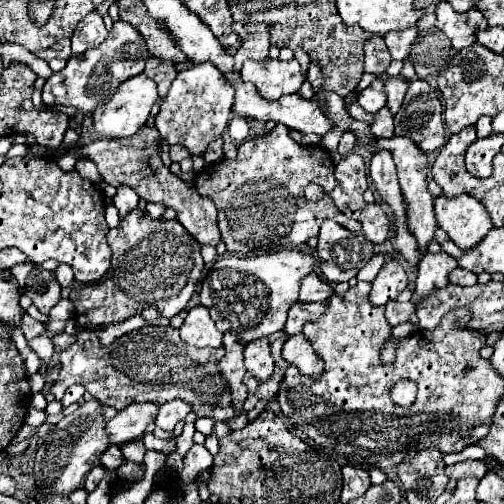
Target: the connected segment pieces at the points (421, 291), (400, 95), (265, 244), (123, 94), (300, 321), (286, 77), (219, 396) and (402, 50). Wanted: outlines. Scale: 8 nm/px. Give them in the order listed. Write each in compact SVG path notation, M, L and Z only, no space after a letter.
M426 252L426 256L422 256L418 264L418 278L416 278L416 290L414 290L412 302L418 304L424 298L428 298L432 292L436 292L438 288L446 288L448 274L456 266L458 266L456 260L448 256L446 252L440 252L440 254Z
M386 78L384 82L384 92L388 96L388 108L392 114L396 114L402 106L402 100L404 100L404 94L406 94L406 88L408 88L408 82L404 78Z
M276 124L266 136L242 142L234 160L220 160L204 166L194 178L196 190L202 196L208 196L218 208L218 226L226 250L238 256L274 246L294 248L304 244L308 238L318 236L320 224L326 218L336 220L352 232L360 232L360 224L346 218L328 196L318 202L304 200L304 186L308 182L328 184L328 192L334 188L332 156L322 146L296 144L284 124Z
M138 74L138 76L122 82L118 86L118 90L114 92L114 96L110 98L110 102L104 102L104 104L96 106L96 110L92 112L94 130L98 134L102 134L104 138L128 138L128 136L134 136L138 132L138 128L146 124L146 120L150 116L150 108L156 102L156 98L158 98L156 84L146 74Z
M328 300L314 302L314 304L294 304L288 312L288 320L282 330L286 330L288 336L298 334L308 320L316 320L318 316L322 316L326 312L326 306L328 306Z
M246 60L240 74L242 80L252 82L258 94L266 100L278 100L284 94L294 94L304 80L298 60Z
M144 326L138 328L130 334L124 334L120 338L114 340L114 348L112 346L100 346L96 344L96 332L94 330L86 330L82 328L76 334L76 342L60 352L60 376L58 382L54 382L50 386L50 392L54 394L54 400L62 400L64 392L72 386L72 384L82 384L96 400L100 400L102 404L114 406L116 410L126 408L132 402L158 402L164 404L172 398L182 398L186 402L192 404L192 408L198 412L198 416L208 416L208 418L216 418L216 420L230 420L232 416L236 416L238 412L234 412L234 408L230 408L230 392L226 392L226 388L222 388L222 378L218 376L216 370L216 362L224 356L224 348L196 348L196 346L188 346L182 344L178 330L170 328L170 326Z
M412 26L412 28L400 30L400 32L388 32L384 36L386 46L388 46L388 50L390 50L390 54L392 54L394 60L406 60L408 58L410 46L412 46L416 34L418 34L418 28Z

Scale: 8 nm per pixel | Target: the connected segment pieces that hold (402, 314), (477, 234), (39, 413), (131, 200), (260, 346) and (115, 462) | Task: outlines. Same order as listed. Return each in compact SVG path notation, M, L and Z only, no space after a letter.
M388 302L386 304L386 320L392 326L408 322L412 314L416 314L416 306L412 302L404 302L404 304L402 302Z
M470 194L434 198L438 226L460 248L472 248L492 228L486 208Z
M33 407L28 408L25 416L25 423L30 424L32 428L38 428L46 422L47 415L44 410L38 410Z
M128 186L118 188L118 192L116 192L116 196L112 200L114 200L114 206L120 212L120 218L126 218L138 206L138 194Z
M268 338L254 340L244 348L244 366L246 372L252 374L258 382L268 382L274 372L274 360L270 356Z
M110 446L110 448L102 454L100 464L106 466L106 468L110 468L110 470L118 470L122 464L126 464L126 458L124 458L120 446Z

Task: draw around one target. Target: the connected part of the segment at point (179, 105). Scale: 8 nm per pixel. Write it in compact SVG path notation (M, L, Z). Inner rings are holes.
M194 64L188 70L176 74L168 94L162 98L160 112L154 118L154 126L168 144L180 144L190 150L190 154L204 154L208 144L222 138L228 122L230 108L234 102L234 88L222 76L222 72L210 64Z

